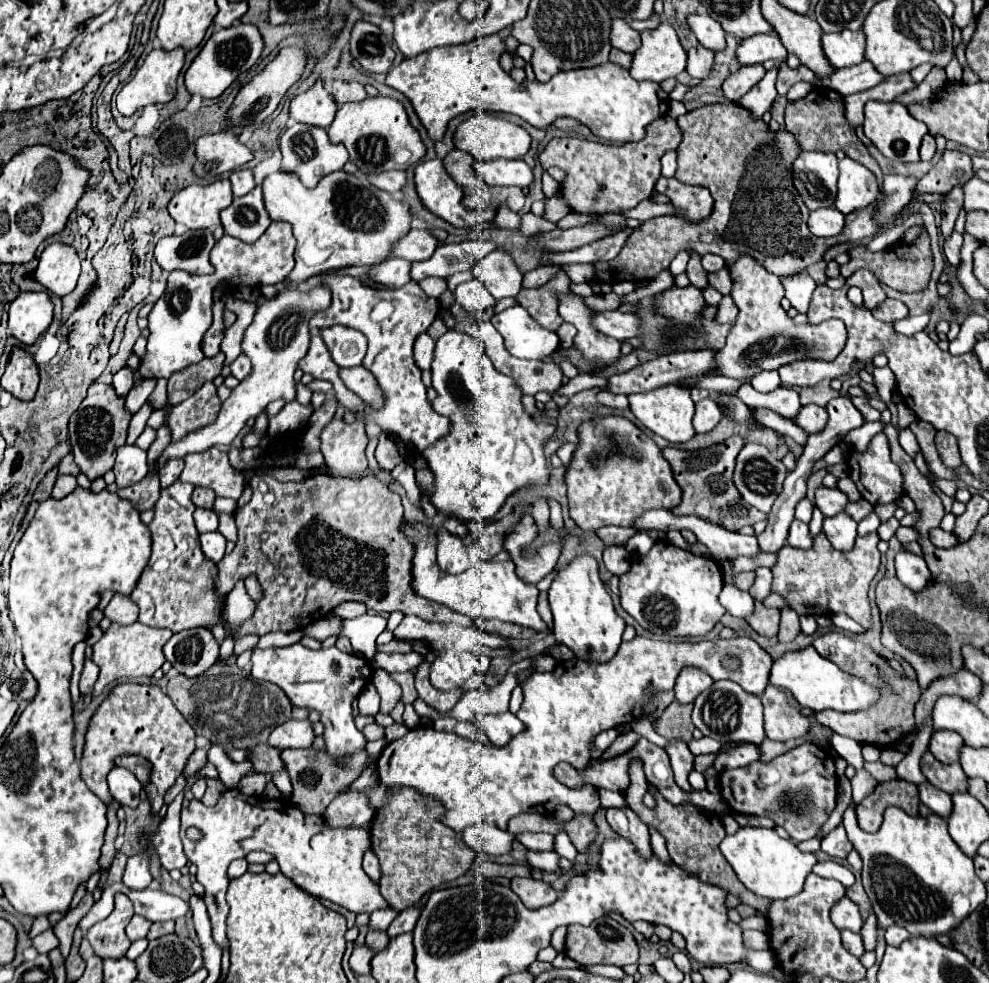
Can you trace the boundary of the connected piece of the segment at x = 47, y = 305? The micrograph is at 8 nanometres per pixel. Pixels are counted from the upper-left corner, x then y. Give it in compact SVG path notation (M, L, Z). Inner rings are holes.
M21 292L9 306L9 334L33 344L53 320L53 302L47 292Z

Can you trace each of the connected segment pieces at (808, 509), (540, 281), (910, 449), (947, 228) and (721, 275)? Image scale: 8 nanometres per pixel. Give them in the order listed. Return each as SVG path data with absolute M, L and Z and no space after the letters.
M803 498L799 504L797 504L797 510L795 510L795 518L801 520L801 522L809 522L811 520L811 512L813 512L813 504Z
M537 266L535 270L527 272L523 276L523 286L525 288L537 288L543 286L545 282L549 282L553 276L557 276L559 272L563 272L563 266Z
M909 428L899 432L899 440L901 440L901 446L903 446L903 450L905 450L905 452L907 452L911 458L917 458L917 454L919 454L921 450L919 450L917 438L913 436L913 432L911 432Z
M959 186L959 188L953 188L941 204L941 210L945 212L945 218L941 220L941 232L943 232L945 238L951 236L953 224L955 224L959 212L961 212L961 206L963 206L963 192L961 192L961 186Z
M725 268L719 270L719 272L707 274L707 280L709 280L709 286L719 290L721 294L729 294L731 292L731 278L729 278L729 272Z

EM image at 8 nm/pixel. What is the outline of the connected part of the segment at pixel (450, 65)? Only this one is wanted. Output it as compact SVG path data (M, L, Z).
M497 34L477 38L469 44L433 48L417 58L403 60L387 74L385 84L411 100L433 142L439 142L445 136L447 124L467 110L515 114L541 130L547 130L557 118L571 116L599 138L635 142L645 136L645 126L661 118L669 108L669 94L663 92L657 82L639 82L631 78L629 70L611 62L595 68L563 70L549 82L523 80L519 84L499 66L503 50L503 40Z

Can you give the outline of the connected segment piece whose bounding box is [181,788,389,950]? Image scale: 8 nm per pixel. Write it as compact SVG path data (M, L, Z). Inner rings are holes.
M235 788L227 790L211 808L203 806L199 800L191 800L189 806L181 810L181 842L185 856L197 866L197 880L205 888L201 898L211 918L213 940L221 950L229 948L229 938L225 932L229 908L225 902L227 866L231 860L245 858L245 854L253 850L273 854L281 866L281 872L317 898L339 904L355 914L373 914L375 910L389 908L377 884L361 868L363 852L369 848L369 832L363 828L327 828L321 816L297 812L289 800L255 800L253 796L245 796ZM191 826L201 830L199 842L191 842L185 836L185 830Z

